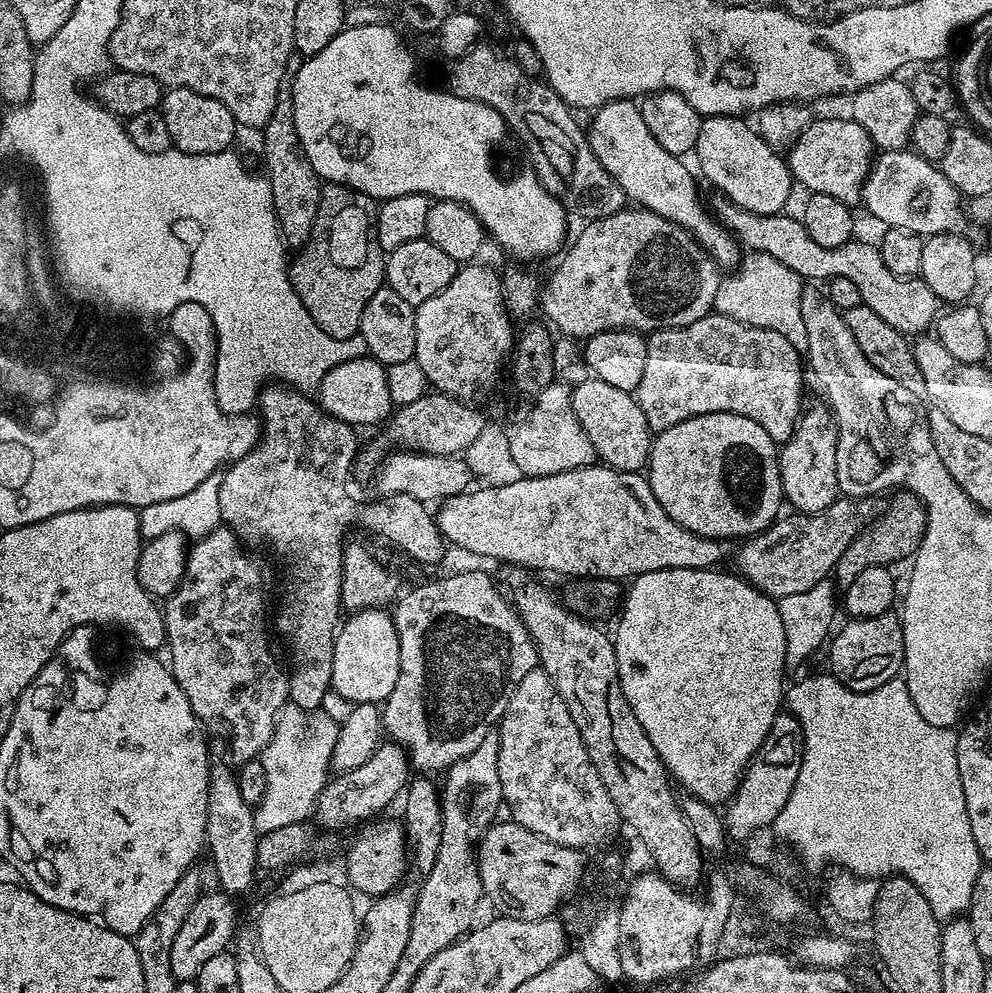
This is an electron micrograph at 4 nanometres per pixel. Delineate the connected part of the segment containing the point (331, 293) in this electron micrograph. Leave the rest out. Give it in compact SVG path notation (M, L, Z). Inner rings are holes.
M325 183L320 190L320 209L312 237L295 253L288 277L310 318L330 338L346 341L357 335L366 302L374 298L386 280L386 253L378 242L377 201L347 188ZM364 288L368 288L364 292Z

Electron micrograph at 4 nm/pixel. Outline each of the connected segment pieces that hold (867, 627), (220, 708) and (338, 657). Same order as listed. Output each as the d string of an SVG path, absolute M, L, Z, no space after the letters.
M896 614L875 616L865 620L849 619L847 621L849 624L840 633L837 634L836 632L830 640L832 649L828 652L828 664L832 667L831 675L834 679L842 682L847 688L855 692L869 692L886 682L897 679L904 667L904 635L900 621L901 617Z
M227 526L199 537L187 549L188 561L180 585L162 604L166 652L172 655L172 677L182 686L197 720L217 720L228 728L231 759L237 765L259 757L274 735L280 709L289 703L288 677L285 669L276 665L276 656L268 645L270 624L264 621L264 572L247 550L240 537Z
M367 608L361 612L353 612L341 623L334 642L334 670L332 671L331 691L342 699L353 704L375 704L388 699L394 690L394 682L398 682L400 669L400 639L396 629L396 621L387 616L384 608Z

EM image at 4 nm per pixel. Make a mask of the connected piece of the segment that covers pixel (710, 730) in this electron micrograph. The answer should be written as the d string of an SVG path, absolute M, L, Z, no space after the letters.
M667 568L635 577L627 585L626 595L622 600L624 613L620 616L620 625L617 626L616 632L614 631L618 678L622 686L622 694L626 694L626 702L630 702L630 710L634 710L634 718L642 722L642 730L646 730L646 738L654 742L654 750L658 750L660 760L667 768L669 777L678 784L680 782L689 795L696 796L702 802L713 806L727 805L732 799L752 756L762 746L777 716L781 715L782 697L786 692L783 624L782 618L779 617L777 601L764 592L758 591L743 576L733 574L731 571L730 573L720 571L724 570Z

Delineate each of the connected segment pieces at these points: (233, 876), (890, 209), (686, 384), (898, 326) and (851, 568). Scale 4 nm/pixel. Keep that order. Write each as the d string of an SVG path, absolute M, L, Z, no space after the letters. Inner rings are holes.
M213 763L208 770L208 821L206 822L206 848L218 870L223 891L229 894L244 892L258 876L256 867L256 842L258 833L254 826L253 805L246 803L238 791L233 765Z
M903 148L893 152L881 151L875 157L862 193L863 207L868 207L869 214L881 220L881 225L910 230L925 238L940 232L963 233L970 220L965 205L960 203L960 191L933 161L922 158L914 150Z
M709 314L681 328L660 328L651 333L647 341L646 370L634 395L653 433L665 432L670 426L678 426L678 422L686 422L702 414L729 412L750 418L750 422L758 422L758 426L762 426L778 446L783 446L794 434L805 403L806 372L802 367L801 353L790 346L783 331L775 332L771 326L759 328L734 318Z
M713 195L710 208L717 220L736 237L737 241L748 252L765 252L777 265L780 263L784 270L800 276L801 281L821 280L827 282L834 278L850 278L854 286L858 286L860 303L865 304L882 322L890 322L894 330L903 332L905 336L912 338L917 334L933 327L938 313L941 311L942 302L926 286L926 282L914 276L899 276L894 270L886 270L886 262L882 262L882 254L875 243L867 244L861 238L847 240L842 246L830 246L824 248L810 234L806 234L806 226L803 219L796 220L789 214L777 214L774 216L759 216L750 210L742 210L727 197Z
M897 491L896 496L876 516L876 521L861 528L860 534L846 546L846 554L838 558L834 569L834 580L841 589L850 586L866 566L896 566L899 560L907 561L922 542L928 525L928 509L913 492Z

